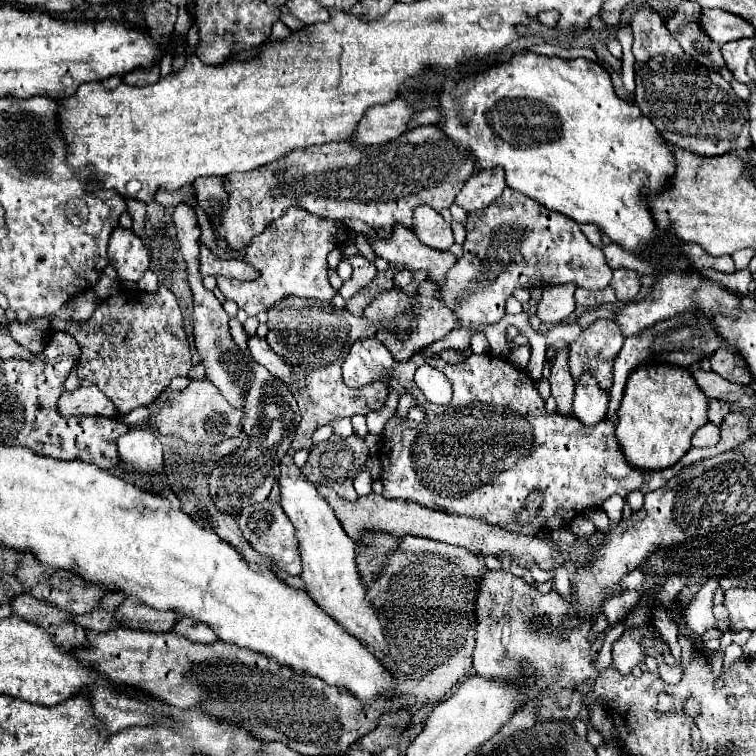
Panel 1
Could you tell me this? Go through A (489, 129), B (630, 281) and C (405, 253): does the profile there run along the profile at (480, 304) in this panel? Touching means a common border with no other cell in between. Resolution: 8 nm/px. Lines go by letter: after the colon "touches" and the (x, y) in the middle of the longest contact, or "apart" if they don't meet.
A: touches (543, 204)
B: touches (611, 277)
C: touches (446, 273)

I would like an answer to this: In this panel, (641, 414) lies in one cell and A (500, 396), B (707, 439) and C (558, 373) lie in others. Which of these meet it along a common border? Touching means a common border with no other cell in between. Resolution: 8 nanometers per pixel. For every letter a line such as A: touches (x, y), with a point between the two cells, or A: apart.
A: touches (637, 466)
B: touches (694, 432)
C: apart

